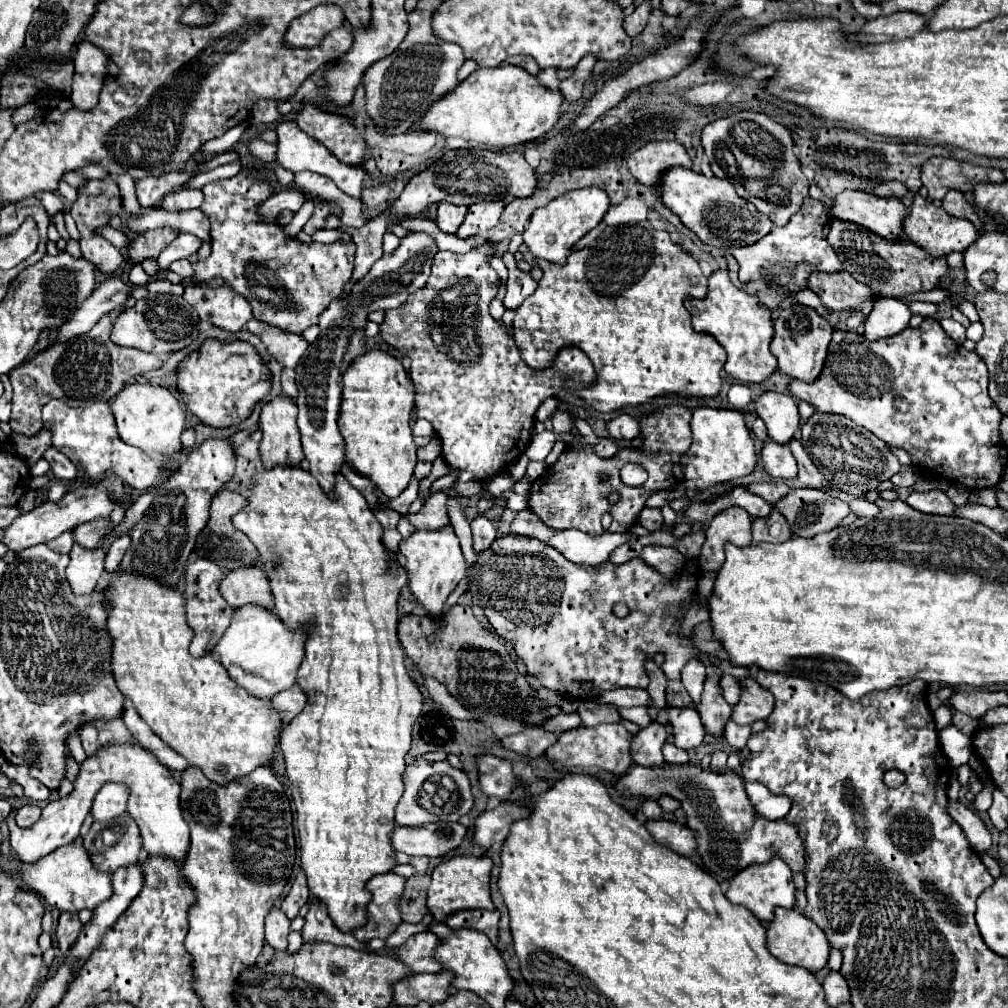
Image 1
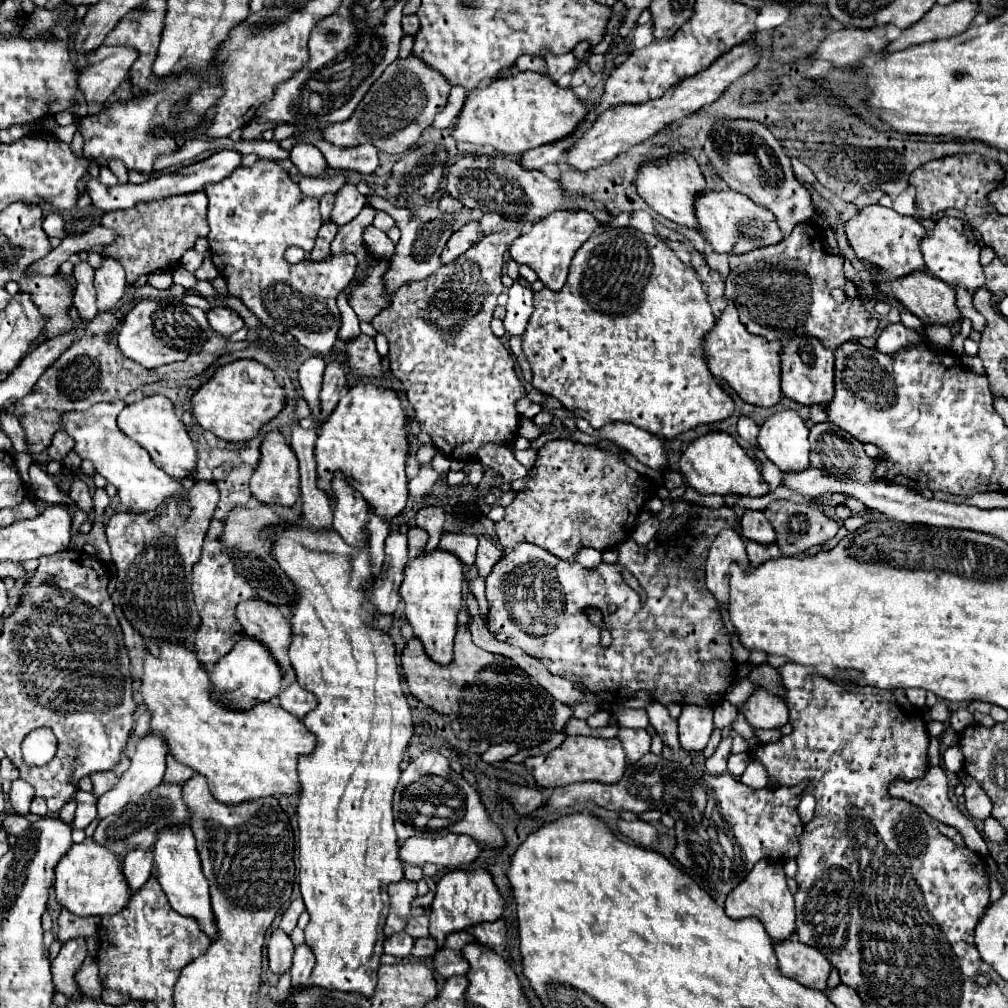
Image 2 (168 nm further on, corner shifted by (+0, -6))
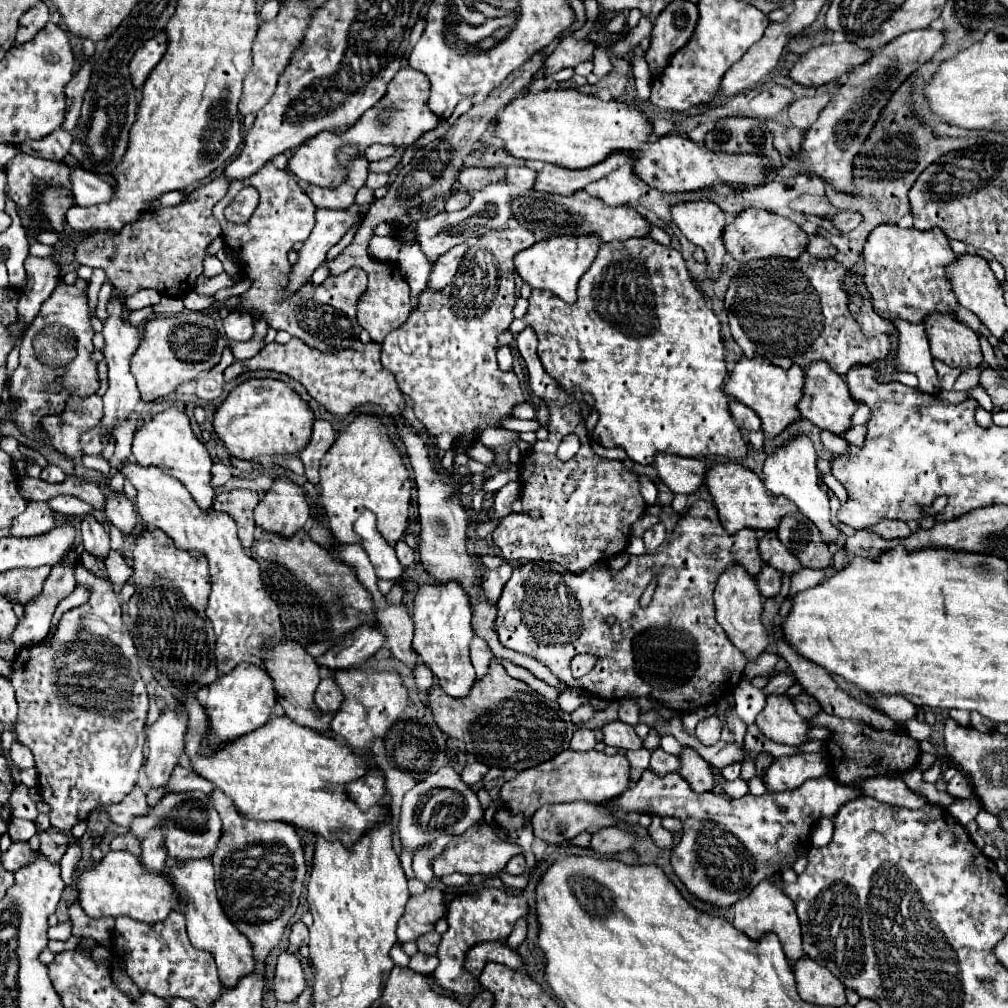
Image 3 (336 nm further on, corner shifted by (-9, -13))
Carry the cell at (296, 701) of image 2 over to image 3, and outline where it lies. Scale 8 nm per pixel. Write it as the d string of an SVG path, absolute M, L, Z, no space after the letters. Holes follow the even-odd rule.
M334 678L320 680L316 690L316 706L322 712L334 712L338 710L338 706L342 706L342 690L334 686Z

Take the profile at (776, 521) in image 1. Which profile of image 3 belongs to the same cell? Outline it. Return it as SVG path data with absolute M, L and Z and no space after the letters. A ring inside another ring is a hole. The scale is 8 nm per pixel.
M764 564L764 568L762 568L760 576L756 578L756 582L758 582L758 590L764 598L774 598L774 596L780 594L782 582L780 582L780 572L776 568Z

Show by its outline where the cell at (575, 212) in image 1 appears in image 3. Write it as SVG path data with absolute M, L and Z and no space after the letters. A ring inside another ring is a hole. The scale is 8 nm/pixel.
M560 236L560 238L542 240L516 254L514 258L516 272L530 288L550 290L556 296L560 296L564 302L572 304L576 300L578 280L594 262L598 246L600 246L598 236L568 236L568 238Z

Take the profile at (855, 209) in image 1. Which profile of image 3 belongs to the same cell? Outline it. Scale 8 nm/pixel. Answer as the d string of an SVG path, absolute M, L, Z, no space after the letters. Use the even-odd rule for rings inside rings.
M896 224L878 226L876 230L872 230L864 246L864 264L866 264L864 282L872 294L876 312L886 320L900 318L906 322L922 322L926 314L934 314L934 312L956 312L958 300L950 286L950 278L946 276L946 270L944 270L954 260L956 260L956 254L950 248L950 240L940 228L920 232L916 228L900 228Z

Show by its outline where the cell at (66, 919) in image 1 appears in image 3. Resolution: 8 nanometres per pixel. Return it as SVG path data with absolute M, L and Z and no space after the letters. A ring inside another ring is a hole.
M74 902L68 908L70 920L72 920L72 934L82 938L92 938L96 942L106 942L112 936L114 930L114 918L90 918L80 902Z

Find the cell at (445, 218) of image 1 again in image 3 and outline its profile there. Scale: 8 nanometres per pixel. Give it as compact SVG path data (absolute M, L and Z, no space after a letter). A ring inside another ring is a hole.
M456 192L448 198L446 202L446 212L456 212L456 210L462 210L466 204L470 204L470 194L468 192Z

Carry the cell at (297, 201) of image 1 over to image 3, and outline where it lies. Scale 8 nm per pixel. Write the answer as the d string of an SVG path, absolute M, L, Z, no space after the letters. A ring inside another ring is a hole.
M398 150L398 152L394 152L390 158L386 158L386 160L380 160L380 162L372 162L370 164L370 172L390 172L398 162L400 162L400 158L402 158L402 150Z

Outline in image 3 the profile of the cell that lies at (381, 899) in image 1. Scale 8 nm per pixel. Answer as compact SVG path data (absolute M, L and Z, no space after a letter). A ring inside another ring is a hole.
M428 888L420 896L410 896L402 918L398 920L398 940L408 942L432 932L440 918L446 918L446 900L442 890Z

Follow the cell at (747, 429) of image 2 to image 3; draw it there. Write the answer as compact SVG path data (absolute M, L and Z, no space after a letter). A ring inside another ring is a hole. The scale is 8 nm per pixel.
M730 400L730 402L728 402L728 410L730 410L732 418L734 418L738 424L742 424L744 430L748 430L748 432L760 430L760 418L756 416L754 410L750 410L748 406L744 406L742 402Z

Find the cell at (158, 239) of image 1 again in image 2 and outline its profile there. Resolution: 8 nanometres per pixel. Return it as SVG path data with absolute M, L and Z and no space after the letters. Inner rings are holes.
M203 191L167 197L151 203L137 203L125 211L109 211L103 215L101 225L117 231L121 239L103 249L103 255L117 259L125 273L127 283L135 283L139 275L147 275L153 269L173 269L181 255L195 245L199 237L207 237L207 195Z

